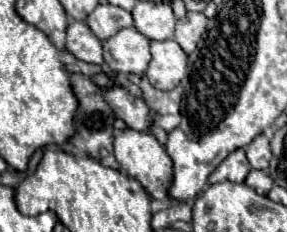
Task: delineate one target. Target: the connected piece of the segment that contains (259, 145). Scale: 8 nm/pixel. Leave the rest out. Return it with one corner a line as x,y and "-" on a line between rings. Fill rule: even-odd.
261,134
257,136
247,148
247,160
255,170
267,170
269,168
269,160
271,160
271,148
269,148
269,140

